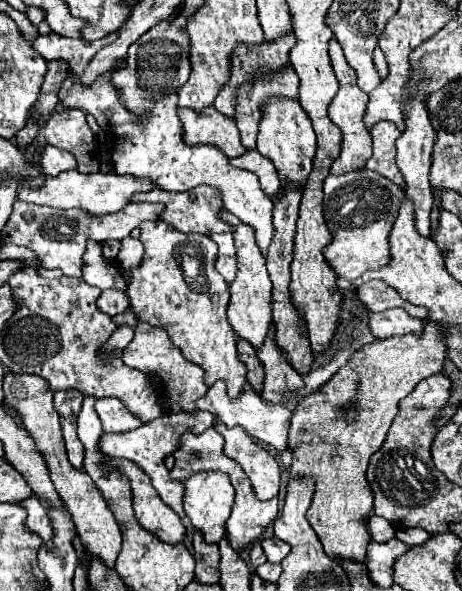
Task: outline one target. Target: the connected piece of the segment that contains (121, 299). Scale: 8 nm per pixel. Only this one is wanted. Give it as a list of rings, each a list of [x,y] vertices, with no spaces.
[[[109,288],[109,290],[105,290],[105,292],[99,296],[97,306],[99,306],[99,310],[105,312],[107,316],[117,316],[117,314],[121,314],[123,310],[127,310],[127,306],[129,306],[129,296],[127,296],[127,292],[123,292],[123,290]]]

